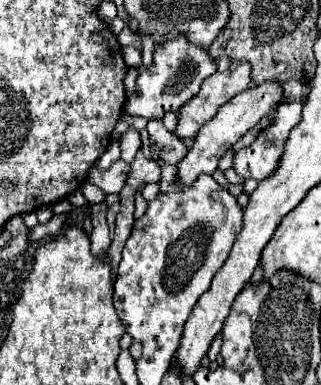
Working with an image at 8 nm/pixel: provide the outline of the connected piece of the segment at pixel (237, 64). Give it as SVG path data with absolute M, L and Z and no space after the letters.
M232 61L228 71L216 71L210 75L196 97L192 97L180 109L180 121L176 127L178 137L194 137L198 129L216 115L216 111L230 101L240 91L248 89L250 79L250 63L248 61Z

